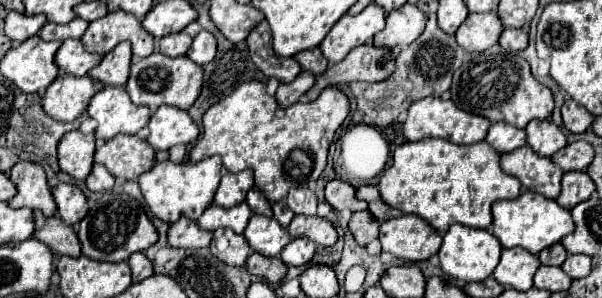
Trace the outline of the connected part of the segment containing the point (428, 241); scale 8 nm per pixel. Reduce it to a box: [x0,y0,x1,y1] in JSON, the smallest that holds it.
[380,215,442,263]

